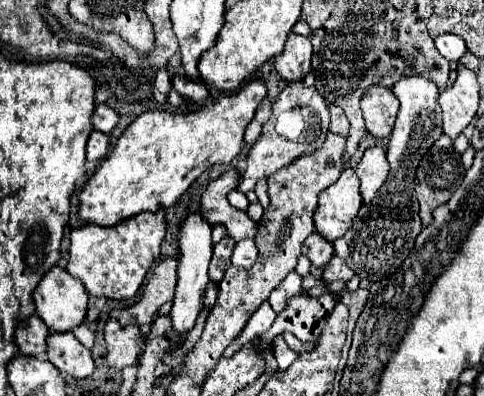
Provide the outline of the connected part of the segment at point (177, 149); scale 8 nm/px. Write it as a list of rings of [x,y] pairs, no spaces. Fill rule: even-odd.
[[[261,77],[249,81],[243,89],[233,95],[221,95],[213,101],[213,105],[201,105],[197,111],[189,113],[169,113],[169,111],[147,111],[139,115],[119,137],[111,155],[99,165],[93,177],[83,185],[79,193],[79,217],[85,223],[95,225],[117,225],[131,215],[141,211],[157,211],[159,207],[169,207],[181,199],[181,195],[189,189],[189,185],[207,169],[217,163],[231,163],[243,143],[245,127],[255,117],[255,111],[263,97],[267,95],[265,81]]]

